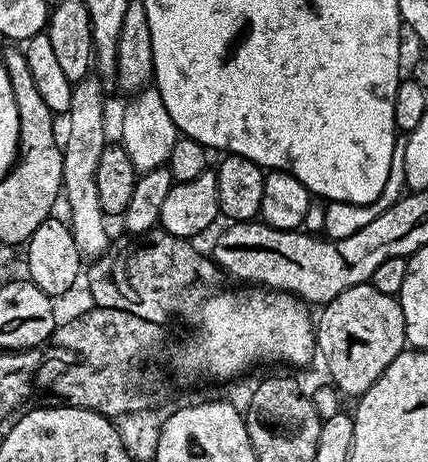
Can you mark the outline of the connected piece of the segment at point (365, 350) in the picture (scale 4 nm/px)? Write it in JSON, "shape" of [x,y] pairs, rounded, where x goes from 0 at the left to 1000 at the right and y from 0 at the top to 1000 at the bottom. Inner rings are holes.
{"shape":[[[857,610],[804,628],[776,645],[738,684],[738,762],[762,786],[762,805],[801,859],[848,857],[907,801],[907,792],[951,751],[949,699],[923,643],[888,636]]]}

